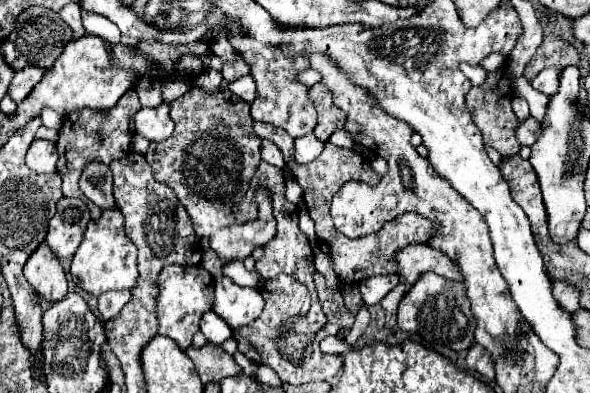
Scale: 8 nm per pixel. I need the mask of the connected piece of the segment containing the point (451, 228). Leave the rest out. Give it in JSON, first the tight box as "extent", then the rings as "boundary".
{"extent":[309,54,533,362],"boundary":[[[311,54],[309,62],[313,70],[321,72],[321,84],[329,88],[333,104],[345,112],[345,130],[353,136],[357,144],[369,146],[389,164],[389,172],[381,178],[377,186],[371,187],[362,182],[351,181],[341,186],[341,190],[337,190],[331,200],[331,218],[335,222],[335,228],[349,238],[357,238],[379,230],[387,220],[403,212],[417,212],[423,218],[429,218],[429,222],[433,222],[437,230],[433,232],[433,238],[427,246],[441,250],[461,270],[463,286],[471,302],[473,318],[477,322],[475,342],[491,354],[493,362],[497,362],[497,358],[505,354],[513,354],[519,338],[531,332],[533,326],[525,322],[517,306],[513,306],[509,284],[497,270],[493,258],[491,238],[483,214],[473,210],[473,206],[465,198],[451,190],[451,186],[427,162],[427,158],[415,152],[409,142],[413,130],[405,122],[385,114],[377,106],[377,102],[373,102],[373,98],[365,90],[353,86],[325,54]]]}

